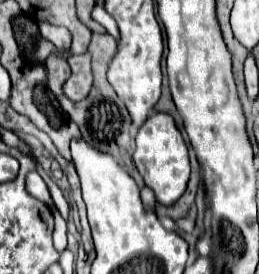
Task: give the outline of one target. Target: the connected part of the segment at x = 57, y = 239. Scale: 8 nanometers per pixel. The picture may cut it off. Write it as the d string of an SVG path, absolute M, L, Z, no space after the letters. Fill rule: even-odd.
M54 209L54 231L53 231L53 243L56 249L66 249L66 221L61 216L59 211Z

